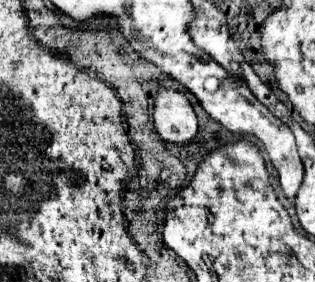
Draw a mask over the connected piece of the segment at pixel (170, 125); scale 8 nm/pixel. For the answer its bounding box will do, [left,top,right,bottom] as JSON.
[154,88,198,146]

